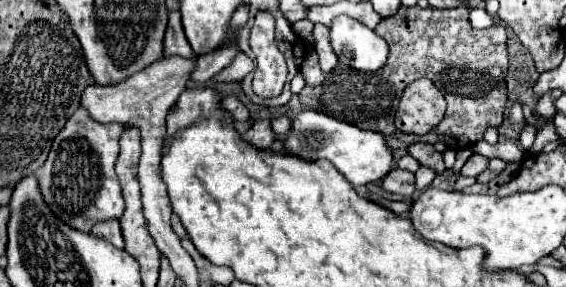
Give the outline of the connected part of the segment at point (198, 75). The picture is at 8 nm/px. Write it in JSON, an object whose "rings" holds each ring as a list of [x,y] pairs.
{"rings":[[[234,44],[234,48],[222,48],[222,52],[214,52],[214,56],[200,56],[196,62],[196,68],[190,74],[190,80],[208,82],[214,74],[226,68],[236,54],[238,54],[238,46]]]}

